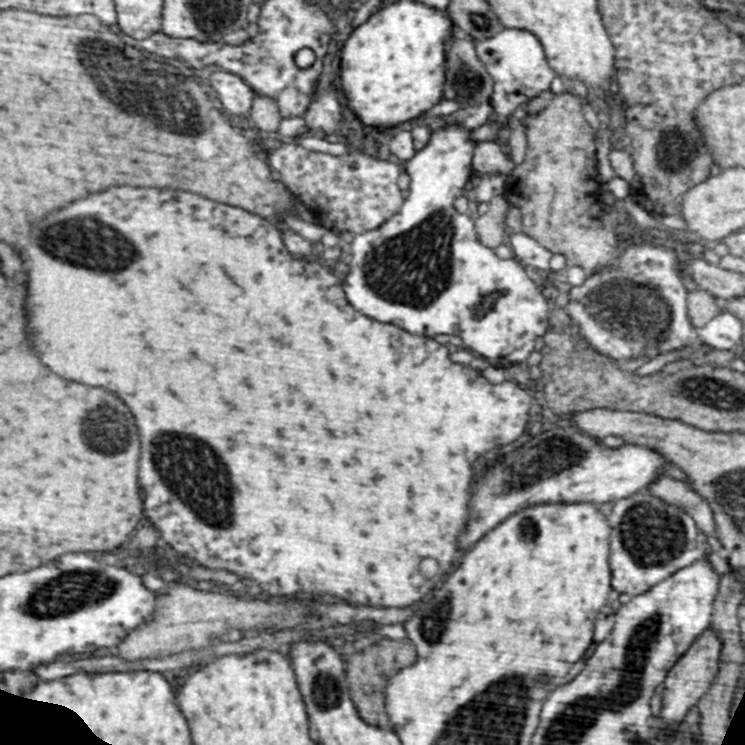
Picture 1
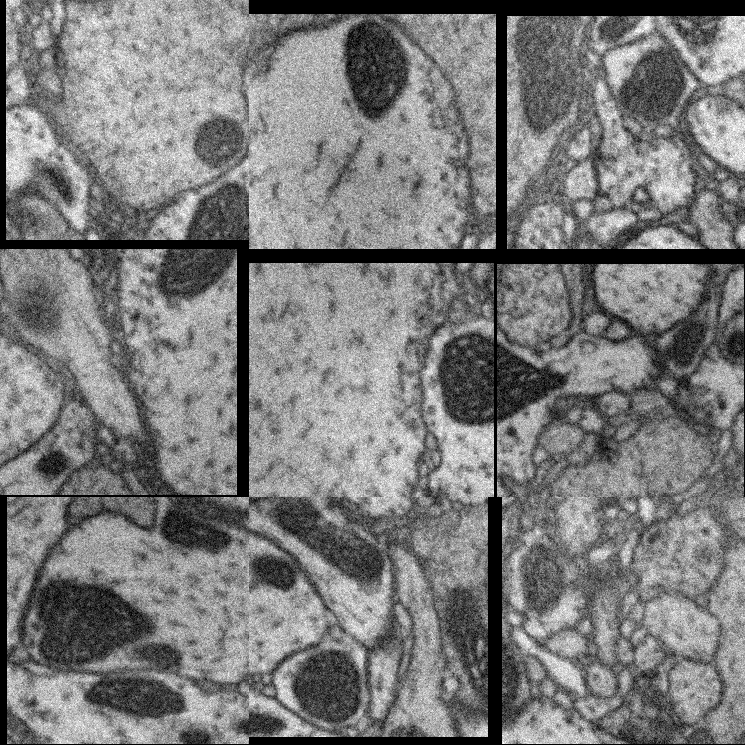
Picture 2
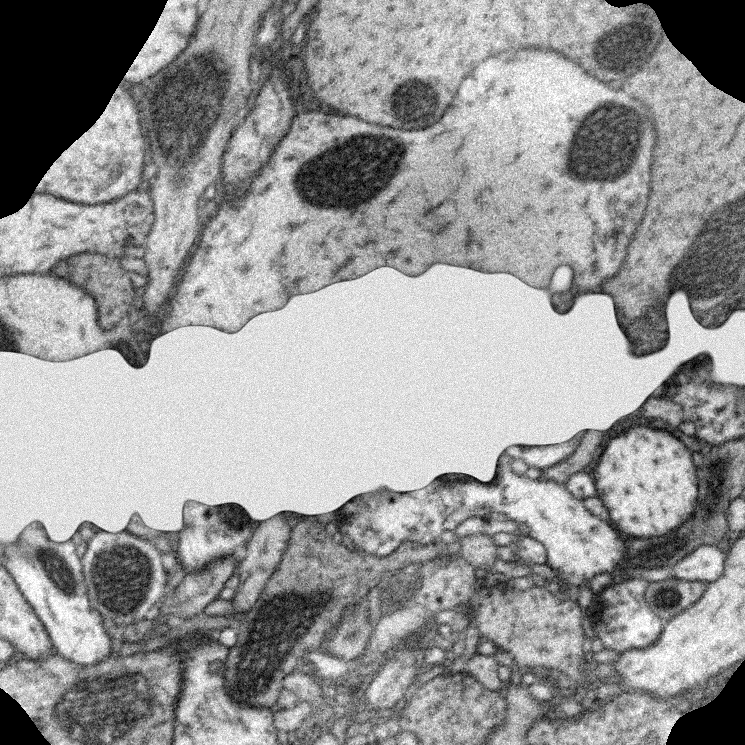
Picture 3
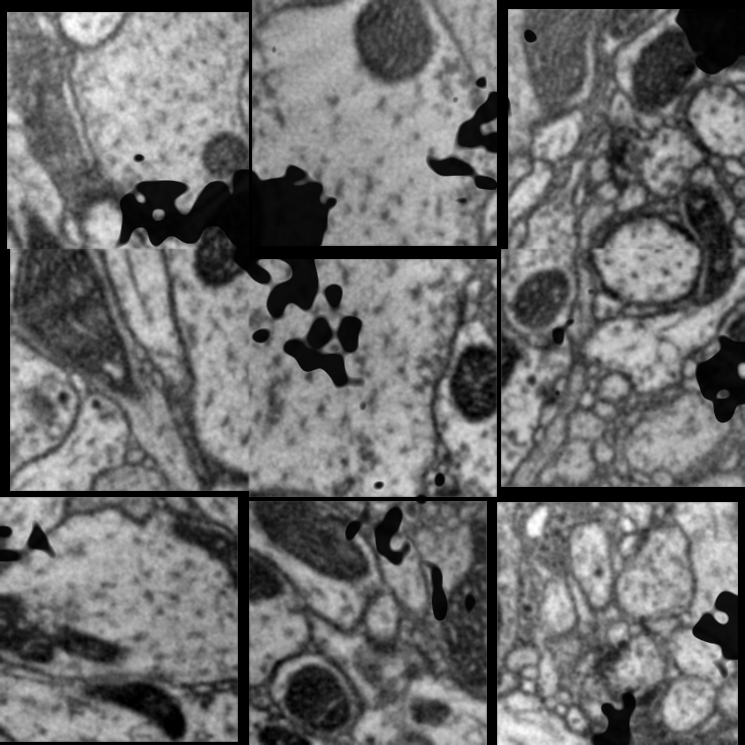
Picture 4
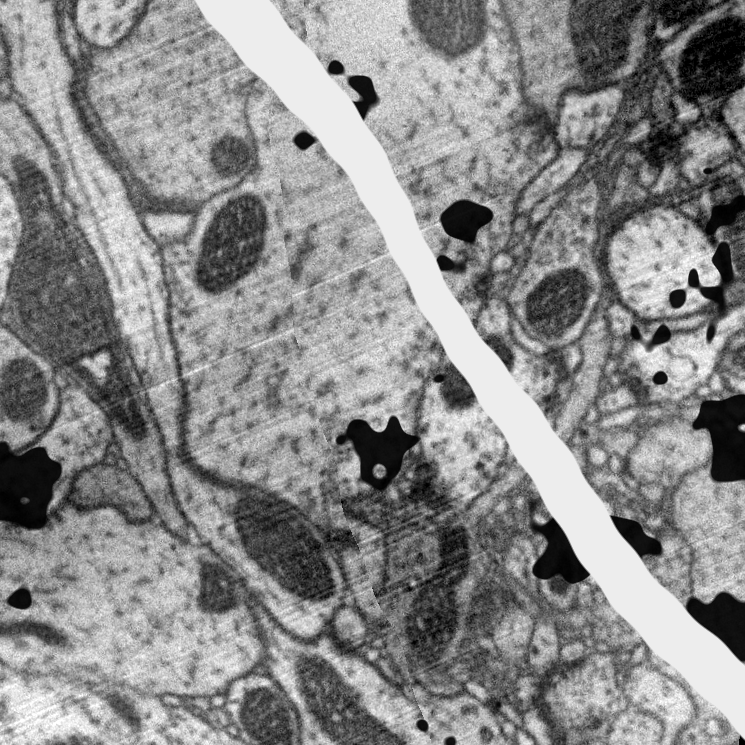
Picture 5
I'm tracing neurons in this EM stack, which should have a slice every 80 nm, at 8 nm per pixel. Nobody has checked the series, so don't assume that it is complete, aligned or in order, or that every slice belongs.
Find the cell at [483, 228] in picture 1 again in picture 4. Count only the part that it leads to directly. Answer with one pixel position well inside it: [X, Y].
[582, 425]

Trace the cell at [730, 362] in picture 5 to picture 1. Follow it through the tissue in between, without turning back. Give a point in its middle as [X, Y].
[468, 12]

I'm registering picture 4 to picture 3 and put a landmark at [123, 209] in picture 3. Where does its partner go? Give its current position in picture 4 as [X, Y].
[88, 419]

